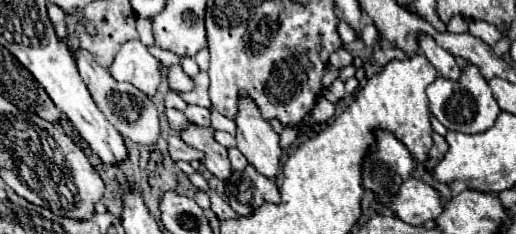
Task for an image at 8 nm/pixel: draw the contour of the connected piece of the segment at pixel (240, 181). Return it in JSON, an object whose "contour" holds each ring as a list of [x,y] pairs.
{"contour":[[[247,166],[247,170],[239,172],[237,176],[239,178],[235,178],[233,174],[233,178],[225,184],[225,194],[229,198],[231,208],[239,216],[253,214],[265,202],[281,202],[275,182],[259,174],[253,166]]]}

